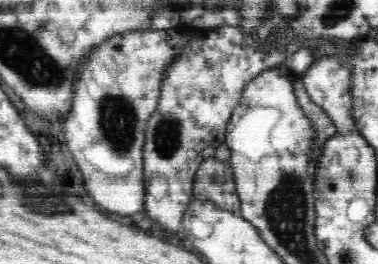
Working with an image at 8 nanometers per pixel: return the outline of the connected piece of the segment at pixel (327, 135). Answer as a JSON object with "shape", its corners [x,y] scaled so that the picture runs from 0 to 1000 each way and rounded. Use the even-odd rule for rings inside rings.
{"shape":[[[762,265],[751,288],[778,322],[788,398],[828,489],[828,538],[812,580],[812,610],[817,610],[817,633],[831,644],[831,633],[847,617],[847,595],[857,587],[857,549],[892,508],[892,489],[862,417],[823,383],[796,311],[794,280]]]}

